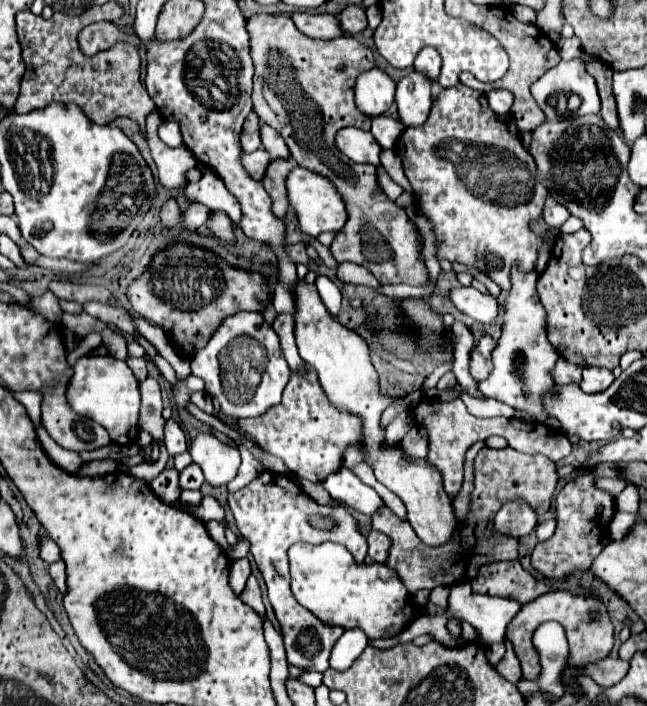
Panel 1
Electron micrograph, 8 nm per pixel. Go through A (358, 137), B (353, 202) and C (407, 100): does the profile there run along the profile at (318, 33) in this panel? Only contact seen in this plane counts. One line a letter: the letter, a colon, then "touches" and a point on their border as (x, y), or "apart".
A: apart
B: touches (308, 35)
C: apart

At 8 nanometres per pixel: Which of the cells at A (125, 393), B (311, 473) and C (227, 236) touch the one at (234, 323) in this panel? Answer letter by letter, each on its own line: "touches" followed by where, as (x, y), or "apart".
A: apart
B: touches (271, 405)
C: apart

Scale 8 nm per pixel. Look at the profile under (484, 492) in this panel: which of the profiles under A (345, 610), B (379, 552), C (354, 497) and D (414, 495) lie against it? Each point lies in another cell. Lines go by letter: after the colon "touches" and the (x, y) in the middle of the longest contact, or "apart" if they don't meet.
A: touches (399, 578)
B: touches (388, 539)
C: touches (377, 509)
D: touches (424, 542)

